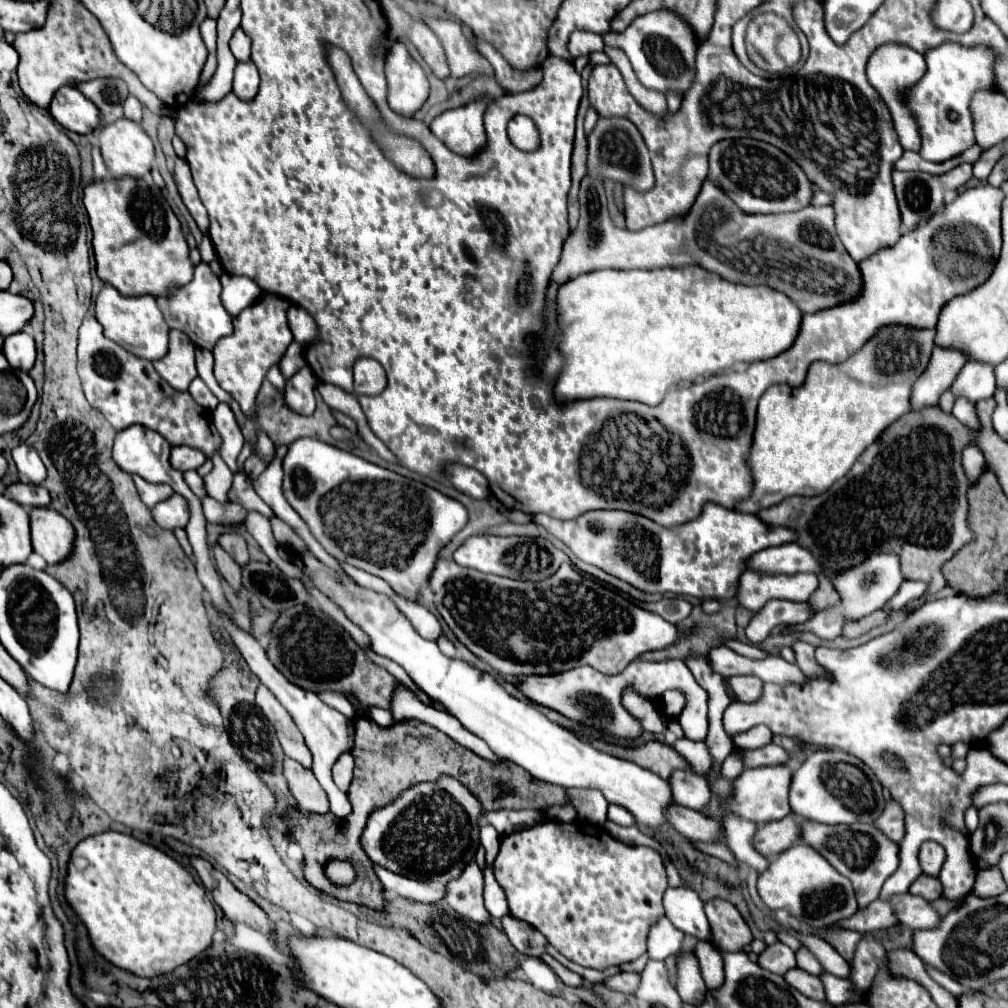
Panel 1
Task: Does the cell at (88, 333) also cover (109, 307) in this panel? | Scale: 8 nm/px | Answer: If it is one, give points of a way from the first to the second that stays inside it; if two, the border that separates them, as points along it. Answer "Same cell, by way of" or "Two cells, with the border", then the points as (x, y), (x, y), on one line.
Two cells, with the border (92, 313), (101, 323), (107, 338), (114, 340), (118, 345), (126, 348), (130, 353), (136, 354), (139, 358), (152, 361)

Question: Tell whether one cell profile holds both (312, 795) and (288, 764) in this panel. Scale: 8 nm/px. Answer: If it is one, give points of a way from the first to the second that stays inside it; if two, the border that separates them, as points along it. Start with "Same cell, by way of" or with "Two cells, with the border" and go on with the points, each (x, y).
Same cell, by way of (298, 782)

